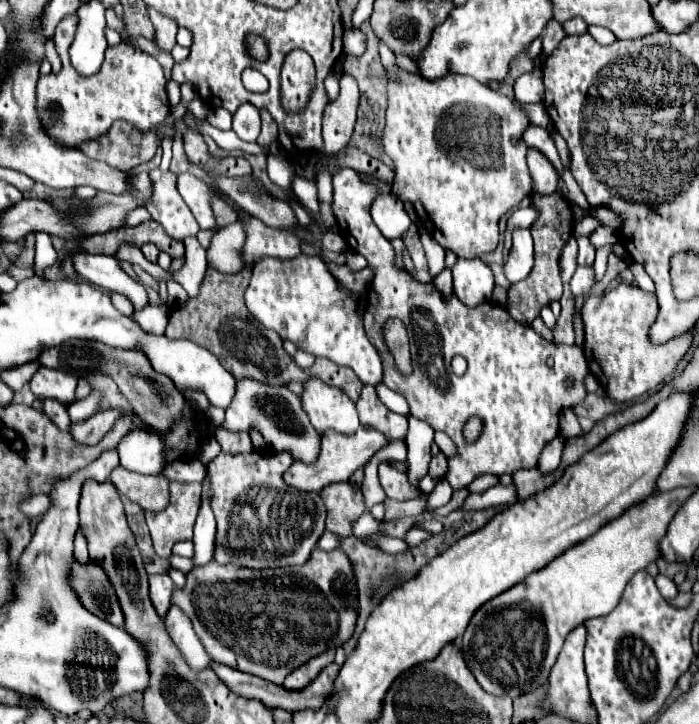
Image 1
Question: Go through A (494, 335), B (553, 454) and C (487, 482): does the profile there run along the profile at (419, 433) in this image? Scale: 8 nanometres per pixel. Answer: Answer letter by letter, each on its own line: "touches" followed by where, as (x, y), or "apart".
A: touches (424, 421)
B: apart
C: apart

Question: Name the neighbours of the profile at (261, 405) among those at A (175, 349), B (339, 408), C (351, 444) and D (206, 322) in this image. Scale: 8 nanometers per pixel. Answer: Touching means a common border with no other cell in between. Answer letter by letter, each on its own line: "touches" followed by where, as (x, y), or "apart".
A: touches (234, 395)
B: touches (307, 416)
C: touches (316, 455)
D: touches (261, 383)

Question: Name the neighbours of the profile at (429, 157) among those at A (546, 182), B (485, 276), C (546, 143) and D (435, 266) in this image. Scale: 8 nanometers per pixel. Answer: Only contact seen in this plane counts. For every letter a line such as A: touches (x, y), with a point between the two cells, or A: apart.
A: touches (528, 170)
B: touches (468, 258)
C: touches (523, 134)
D: touches (433, 238)

